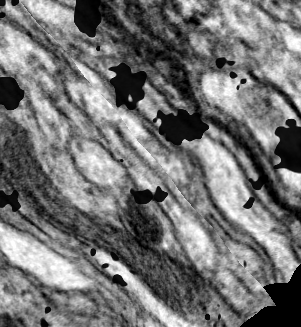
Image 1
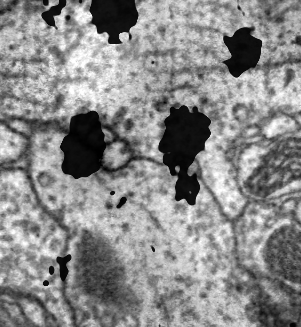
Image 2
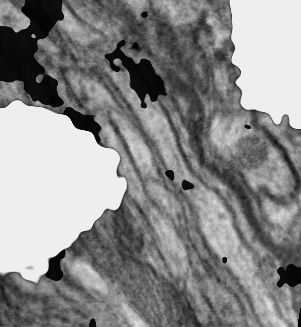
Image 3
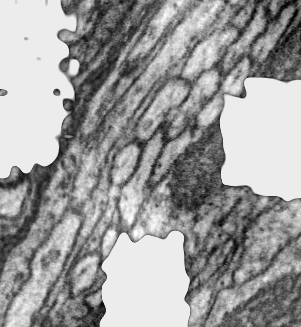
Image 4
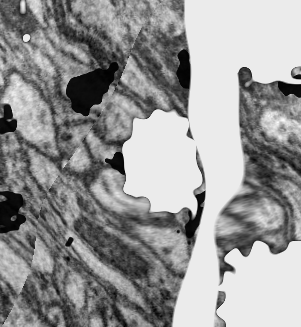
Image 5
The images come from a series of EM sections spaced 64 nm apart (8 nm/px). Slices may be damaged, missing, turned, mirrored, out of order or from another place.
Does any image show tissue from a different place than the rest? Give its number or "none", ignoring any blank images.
2

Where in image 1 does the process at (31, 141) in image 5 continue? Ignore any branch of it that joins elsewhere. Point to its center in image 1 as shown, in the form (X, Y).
(19, 55)

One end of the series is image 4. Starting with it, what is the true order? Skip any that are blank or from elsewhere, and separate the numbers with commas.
4, 3, 1, 5

